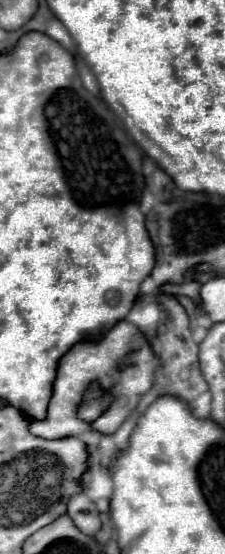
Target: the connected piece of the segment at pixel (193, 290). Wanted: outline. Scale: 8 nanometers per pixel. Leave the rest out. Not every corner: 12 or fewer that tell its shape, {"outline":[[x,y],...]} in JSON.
{"outline":[[201,280],[183,284],[167,283],[160,290],[172,295],[184,295],[199,308]]}

